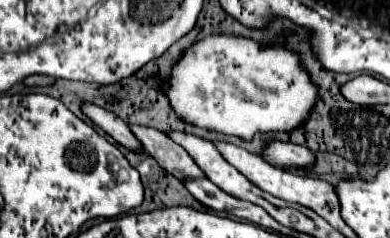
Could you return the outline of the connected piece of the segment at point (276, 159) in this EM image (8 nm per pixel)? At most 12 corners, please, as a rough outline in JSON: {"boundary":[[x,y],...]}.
{"boundary":[[266,141],[260,157],[274,167],[306,167],[306,147]]}

